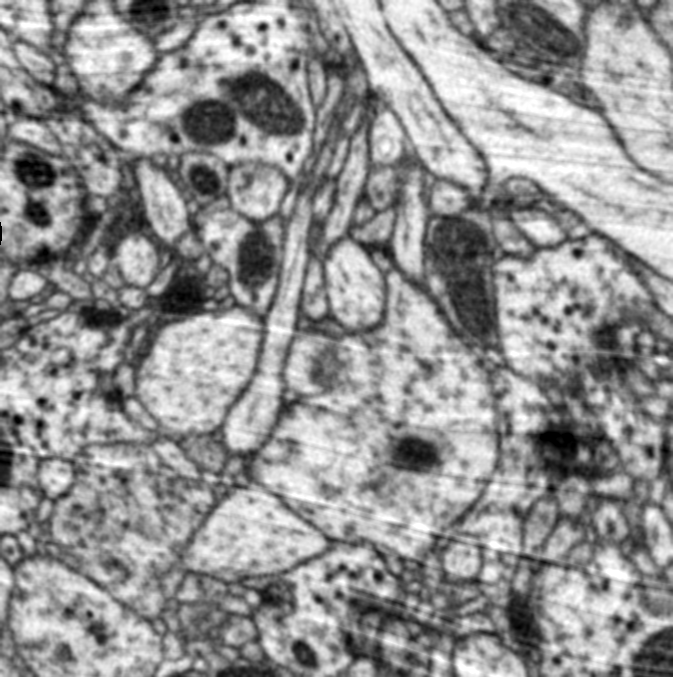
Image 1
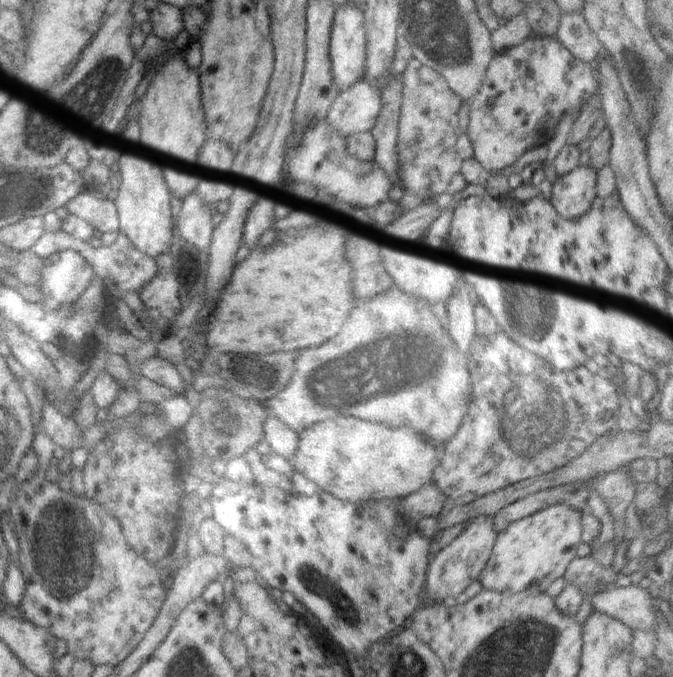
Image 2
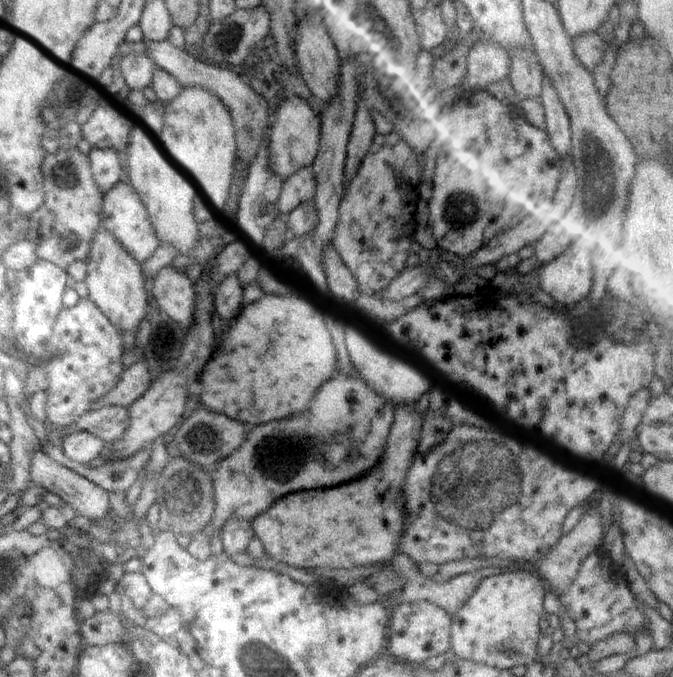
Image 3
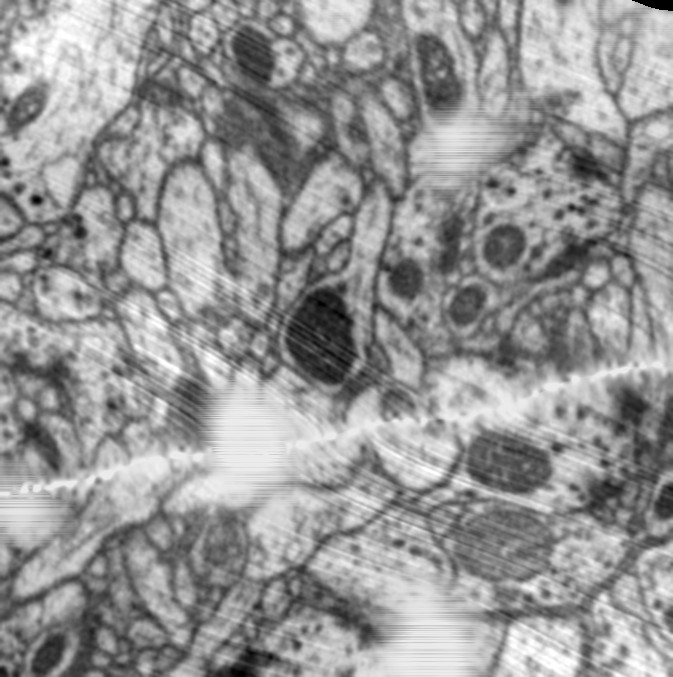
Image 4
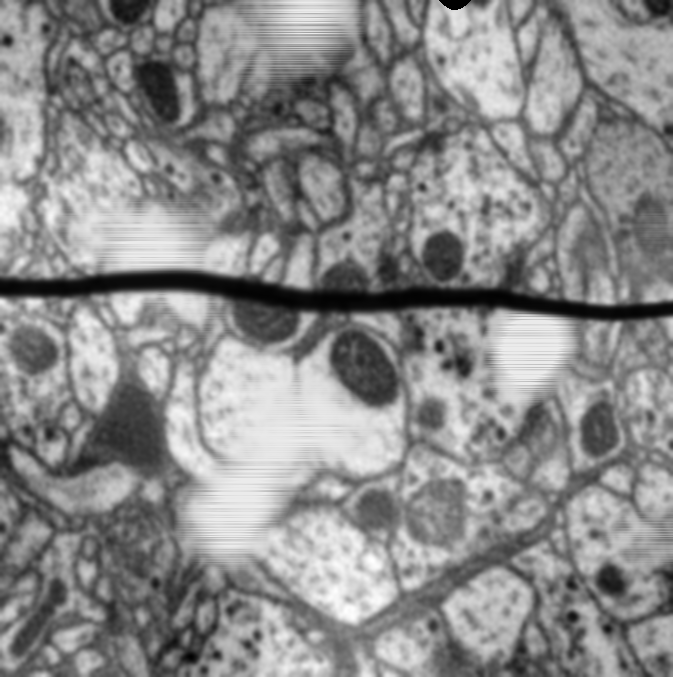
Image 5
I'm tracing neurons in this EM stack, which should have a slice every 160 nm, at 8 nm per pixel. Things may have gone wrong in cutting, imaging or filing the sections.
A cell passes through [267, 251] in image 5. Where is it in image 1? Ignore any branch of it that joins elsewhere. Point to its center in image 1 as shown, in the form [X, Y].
[387, 142]

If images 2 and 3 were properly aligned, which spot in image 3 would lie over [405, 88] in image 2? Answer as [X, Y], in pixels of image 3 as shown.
[363, 157]

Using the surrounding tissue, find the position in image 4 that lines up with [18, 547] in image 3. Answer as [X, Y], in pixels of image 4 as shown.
[49, 587]

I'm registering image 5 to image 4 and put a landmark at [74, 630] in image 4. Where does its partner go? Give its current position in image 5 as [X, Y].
[32, 636]

